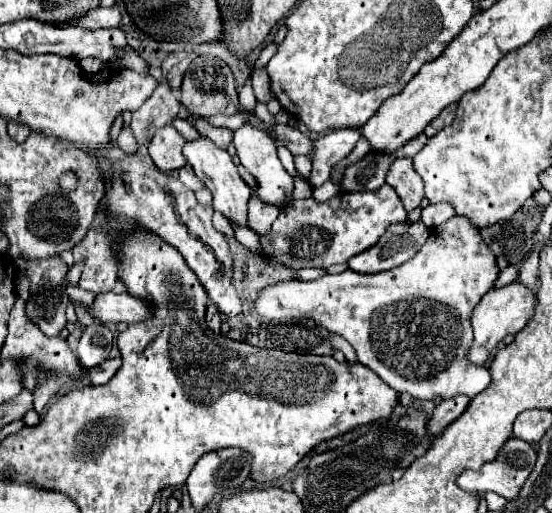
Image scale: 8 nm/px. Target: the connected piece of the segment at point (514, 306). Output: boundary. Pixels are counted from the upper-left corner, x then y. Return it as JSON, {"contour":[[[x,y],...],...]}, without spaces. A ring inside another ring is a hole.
{"contour":[[[511,282],[503,288],[491,290],[483,296],[483,300],[475,306],[473,316],[471,316],[471,326],[473,326],[473,344],[467,352],[467,358],[477,364],[477,366],[487,366],[487,360],[495,346],[507,336],[507,334],[517,334],[531,318],[533,314],[533,304],[535,304],[535,294],[529,292],[521,282]]]}

